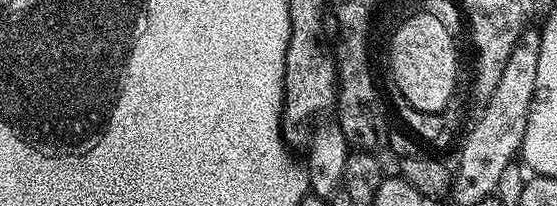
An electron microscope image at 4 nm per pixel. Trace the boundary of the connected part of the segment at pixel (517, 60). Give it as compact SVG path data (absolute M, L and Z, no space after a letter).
M526 29L521 33L521 40L511 49L511 57L507 57L507 65L503 69L503 77L499 77L499 85L495 85L495 93L484 100L481 116L474 118L471 125L477 128L477 135L465 135L469 147L460 144L459 153L473 163L473 159L485 159L485 163L512 163L513 139L509 139L509 131L505 127L517 127L517 123L527 125L527 117L531 109L531 101L535 93L535 73L539 69L539 49L541 48L540 30Z

